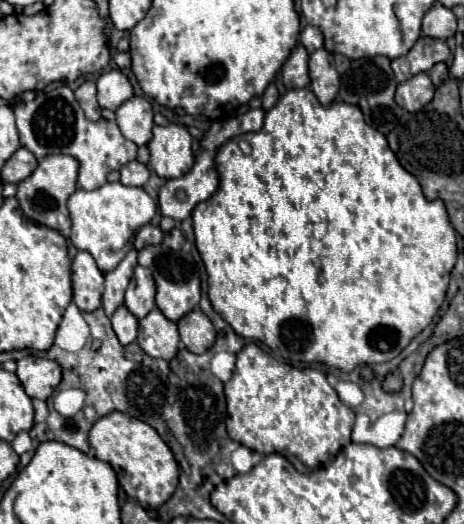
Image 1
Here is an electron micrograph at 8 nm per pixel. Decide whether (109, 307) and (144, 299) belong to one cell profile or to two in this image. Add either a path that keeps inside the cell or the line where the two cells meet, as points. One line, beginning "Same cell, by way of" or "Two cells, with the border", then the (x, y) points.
Two cells, with the border (124, 305), (125, 293), (128, 289), (128, 286), (130, 285), (130, 282), (132, 281), (137, 265)

